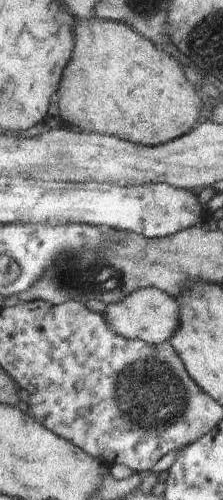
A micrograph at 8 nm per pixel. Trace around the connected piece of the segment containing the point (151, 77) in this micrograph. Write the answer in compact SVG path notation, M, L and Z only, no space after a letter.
M100 17L93 20L79 19L75 24L75 36L75 55L66 68L60 99L62 115L66 121L86 132L116 136L143 146L172 142L176 137L190 133L190 127L200 117L202 101L196 95L194 87L186 81L182 67L176 59L156 48L154 43L138 35L131 27Z

